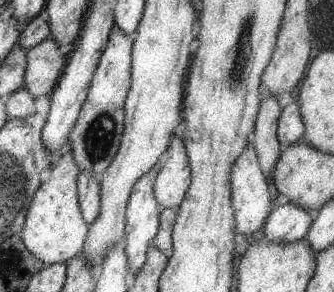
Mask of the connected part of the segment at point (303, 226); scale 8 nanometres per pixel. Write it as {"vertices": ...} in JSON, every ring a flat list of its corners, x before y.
{"vertices":[[283,204,275,208,266,222,264,238,269,242,297,242,309,234,313,226,314,213,299,208,296,204]]}

